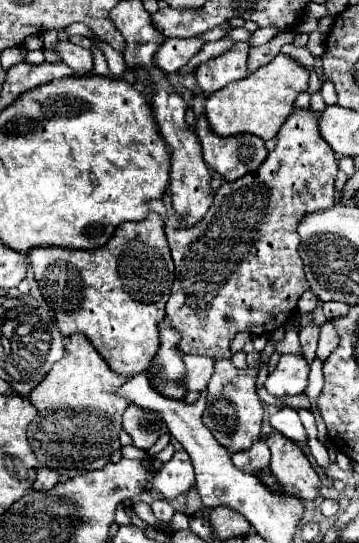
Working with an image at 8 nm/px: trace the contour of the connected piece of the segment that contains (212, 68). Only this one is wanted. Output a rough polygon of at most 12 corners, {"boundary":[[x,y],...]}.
{"boundary":[[248,43],[196,67],[204,95],[248,77]]}

